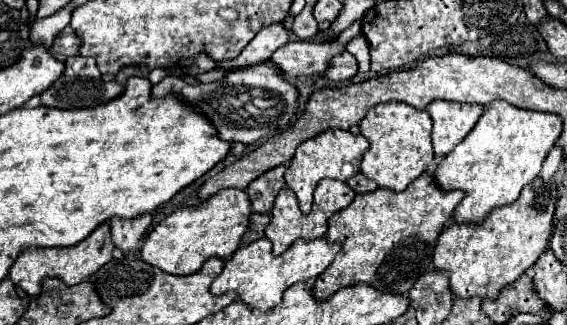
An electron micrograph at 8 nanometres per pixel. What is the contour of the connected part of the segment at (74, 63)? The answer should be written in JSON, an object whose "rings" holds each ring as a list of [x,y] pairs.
{"rings":[[[72,56],[66,60],[65,76],[72,78],[94,78],[101,77],[100,70],[96,68],[96,62],[92,58],[84,56]]]}

